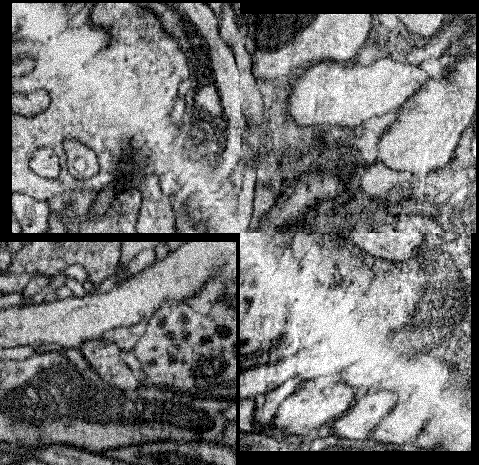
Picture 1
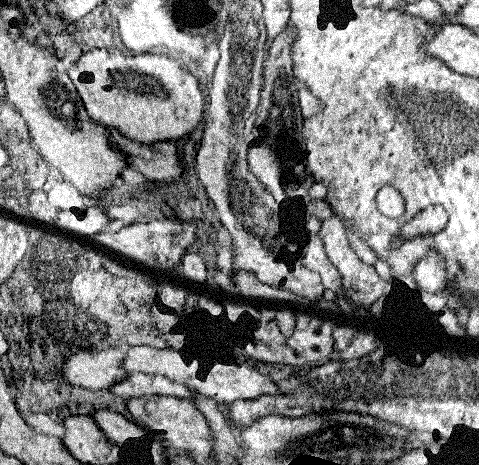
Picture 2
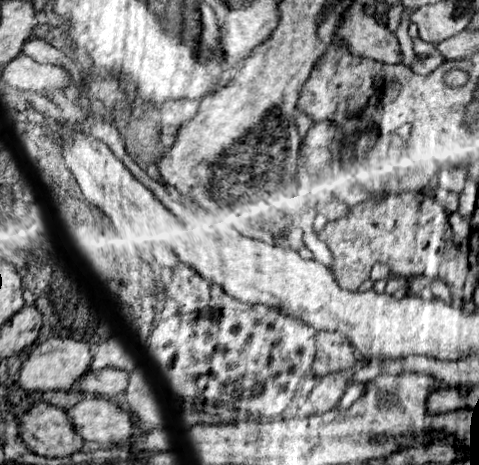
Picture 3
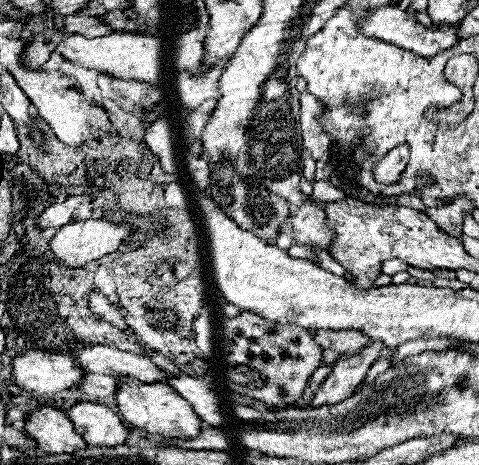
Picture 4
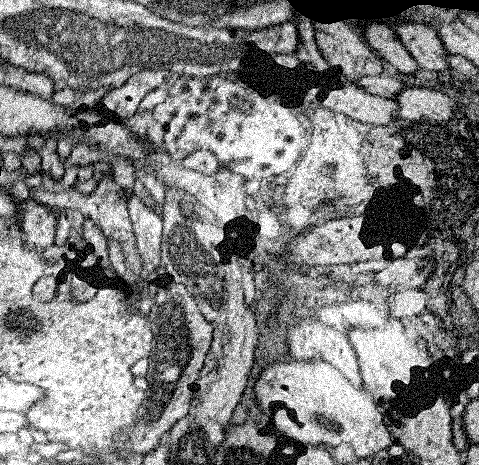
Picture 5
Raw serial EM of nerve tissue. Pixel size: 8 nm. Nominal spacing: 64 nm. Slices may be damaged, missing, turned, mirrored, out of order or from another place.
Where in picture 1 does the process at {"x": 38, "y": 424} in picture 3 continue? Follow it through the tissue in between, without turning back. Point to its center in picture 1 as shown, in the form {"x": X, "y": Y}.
{"x": 407, "y": 421}

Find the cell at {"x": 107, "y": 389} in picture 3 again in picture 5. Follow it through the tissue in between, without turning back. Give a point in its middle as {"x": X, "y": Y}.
{"x": 384, "y": 85}

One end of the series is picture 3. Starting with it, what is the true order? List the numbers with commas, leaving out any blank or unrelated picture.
3, 4, 1, 5, 2

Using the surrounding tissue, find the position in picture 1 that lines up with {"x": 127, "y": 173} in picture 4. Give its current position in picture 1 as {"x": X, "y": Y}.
{"x": 379, "y": 196}

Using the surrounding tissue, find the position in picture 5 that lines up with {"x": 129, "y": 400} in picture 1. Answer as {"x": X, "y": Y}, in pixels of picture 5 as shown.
{"x": 168, "y": 57}

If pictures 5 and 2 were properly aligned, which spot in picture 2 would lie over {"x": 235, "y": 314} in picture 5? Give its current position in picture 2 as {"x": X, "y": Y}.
{"x": 223, "y": 180}

